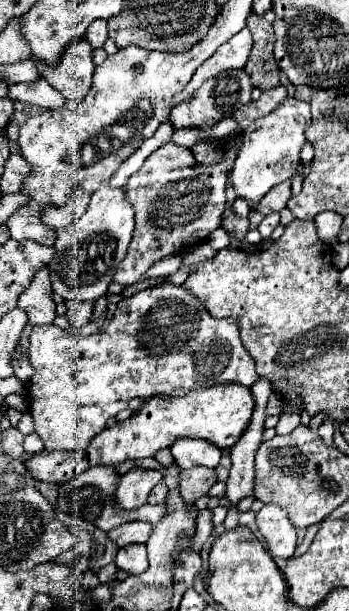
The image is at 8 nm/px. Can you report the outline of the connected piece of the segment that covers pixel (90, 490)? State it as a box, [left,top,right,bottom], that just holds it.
[57,465,167,531]

